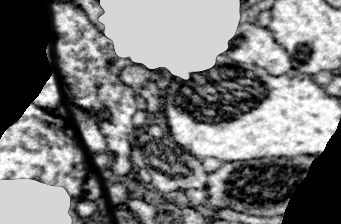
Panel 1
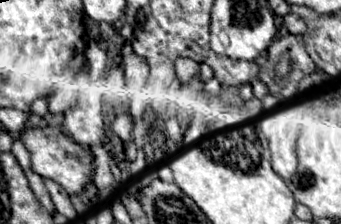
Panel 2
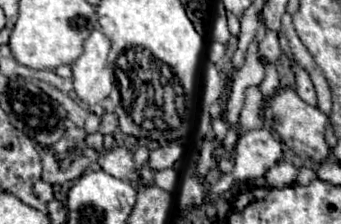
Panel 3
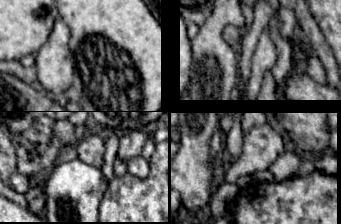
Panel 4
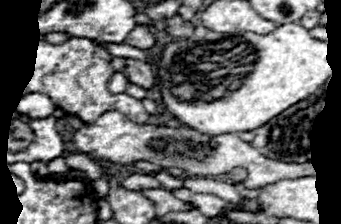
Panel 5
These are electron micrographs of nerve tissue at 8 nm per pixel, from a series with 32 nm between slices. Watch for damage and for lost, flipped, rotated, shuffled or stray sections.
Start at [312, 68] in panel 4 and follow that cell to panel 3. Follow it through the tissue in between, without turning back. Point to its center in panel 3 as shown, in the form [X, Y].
[307, 94]

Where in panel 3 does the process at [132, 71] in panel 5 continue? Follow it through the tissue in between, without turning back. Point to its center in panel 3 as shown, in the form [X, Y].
[162, 159]

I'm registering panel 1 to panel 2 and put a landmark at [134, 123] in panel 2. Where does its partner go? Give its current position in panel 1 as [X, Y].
[128, 156]

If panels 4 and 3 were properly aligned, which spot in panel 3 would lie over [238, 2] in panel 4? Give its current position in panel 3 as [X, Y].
[227, 19]

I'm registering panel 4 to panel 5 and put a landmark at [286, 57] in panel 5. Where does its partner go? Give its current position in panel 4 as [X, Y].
[91, 6]

